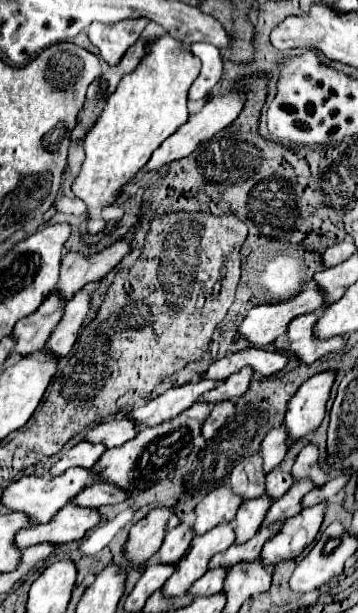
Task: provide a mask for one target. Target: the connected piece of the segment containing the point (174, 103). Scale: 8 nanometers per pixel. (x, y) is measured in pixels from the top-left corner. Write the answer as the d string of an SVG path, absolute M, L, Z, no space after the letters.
M168 33L150 41L150 47L146 49L148 53L142 57L142 63L138 63L130 75L120 79L102 115L86 135L86 159L72 191L88 205L88 233L104 229L104 219L100 217L102 207L116 201L120 195L118 191L148 163L152 151L186 123L188 117L188 91L198 77L200 59L184 49L180 39L174 39Z

